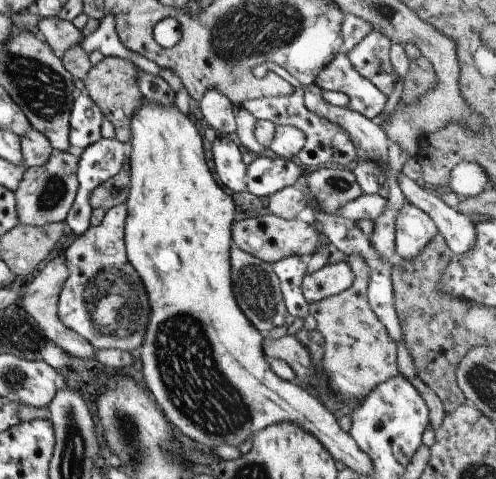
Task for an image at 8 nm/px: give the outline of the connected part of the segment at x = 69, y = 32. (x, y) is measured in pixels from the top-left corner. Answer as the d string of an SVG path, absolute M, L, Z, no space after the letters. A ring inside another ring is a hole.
M58 17L41 19L38 28L57 55L61 55L69 48L80 44L84 37L83 32L78 30L72 21L68 22Z

